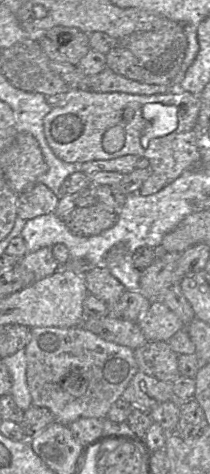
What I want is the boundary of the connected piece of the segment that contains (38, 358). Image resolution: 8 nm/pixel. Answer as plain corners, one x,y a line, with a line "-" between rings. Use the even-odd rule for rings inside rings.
35,327
25,347
26,379
32,406
49,409
55,422
70,425
80,418
107,418
112,405
122,397
129,382
139,371
134,350
106,341
82,327

